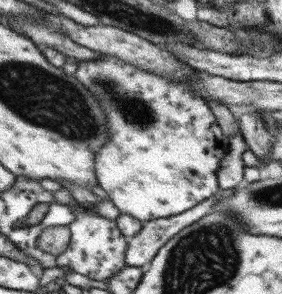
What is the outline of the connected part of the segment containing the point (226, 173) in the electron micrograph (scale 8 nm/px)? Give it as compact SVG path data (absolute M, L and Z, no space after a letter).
M235 131L235 135L229 137L227 145L229 145L229 151L221 159L221 165L217 171L217 185L221 191L231 191L243 183L243 167L245 165L243 165L241 155L247 149L247 143L245 143L243 135L239 131Z

